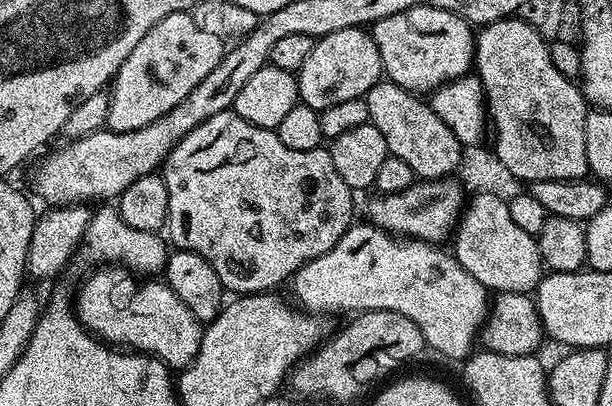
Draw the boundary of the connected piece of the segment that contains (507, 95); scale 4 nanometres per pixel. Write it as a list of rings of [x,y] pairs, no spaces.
[[[508,17],[499,19],[496,23],[486,24],[475,37],[473,71],[474,74],[479,76],[479,81],[483,86],[483,97],[487,105],[487,119],[489,120],[490,130],[491,127],[495,130],[494,155],[501,161],[502,165],[509,169],[517,181],[523,182],[524,179],[524,184],[530,185],[540,183],[541,181],[565,181],[566,179],[588,178],[589,172],[587,170],[587,158],[585,157],[585,121],[587,120],[589,104],[583,98],[580,84],[575,79],[567,79],[555,68],[550,57],[548,40],[544,39],[543,35],[537,33],[522,17]]]

